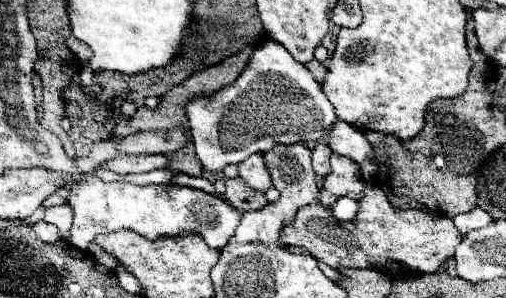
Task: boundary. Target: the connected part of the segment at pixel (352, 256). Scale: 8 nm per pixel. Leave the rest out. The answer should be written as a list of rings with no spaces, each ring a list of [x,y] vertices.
[[[371,183],[365,187],[359,215],[353,221],[337,221],[331,209],[323,207],[321,203],[313,203],[297,211],[295,221],[283,229],[281,237],[287,241],[287,245],[307,249],[315,259],[327,263],[333,269],[371,267],[387,273],[393,261],[401,267],[401,271],[389,271],[391,279],[435,273],[449,257],[453,257],[457,245],[463,239],[449,217],[433,217],[421,209],[395,209],[385,193]]]

